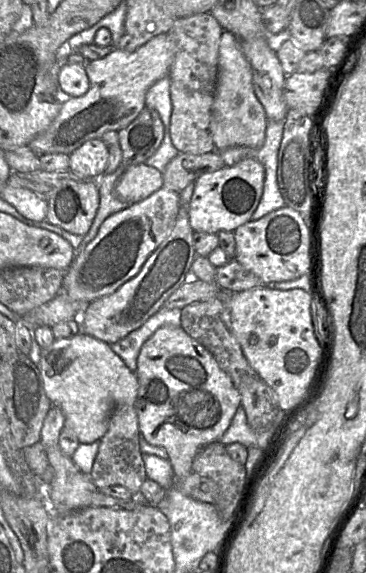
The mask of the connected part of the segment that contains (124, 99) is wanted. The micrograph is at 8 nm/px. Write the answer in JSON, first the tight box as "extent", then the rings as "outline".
{"extent":[28,33,176,155],"outline":[[[169,33],[159,34],[135,51],[114,48],[103,58],[85,65],[89,89],[79,97],[64,97],[61,109],[50,126],[34,137],[28,146],[36,155],[71,154],[84,142],[100,139],[107,131],[119,131],[128,126],[143,110],[149,88],[166,75],[170,76],[176,52]]]}

